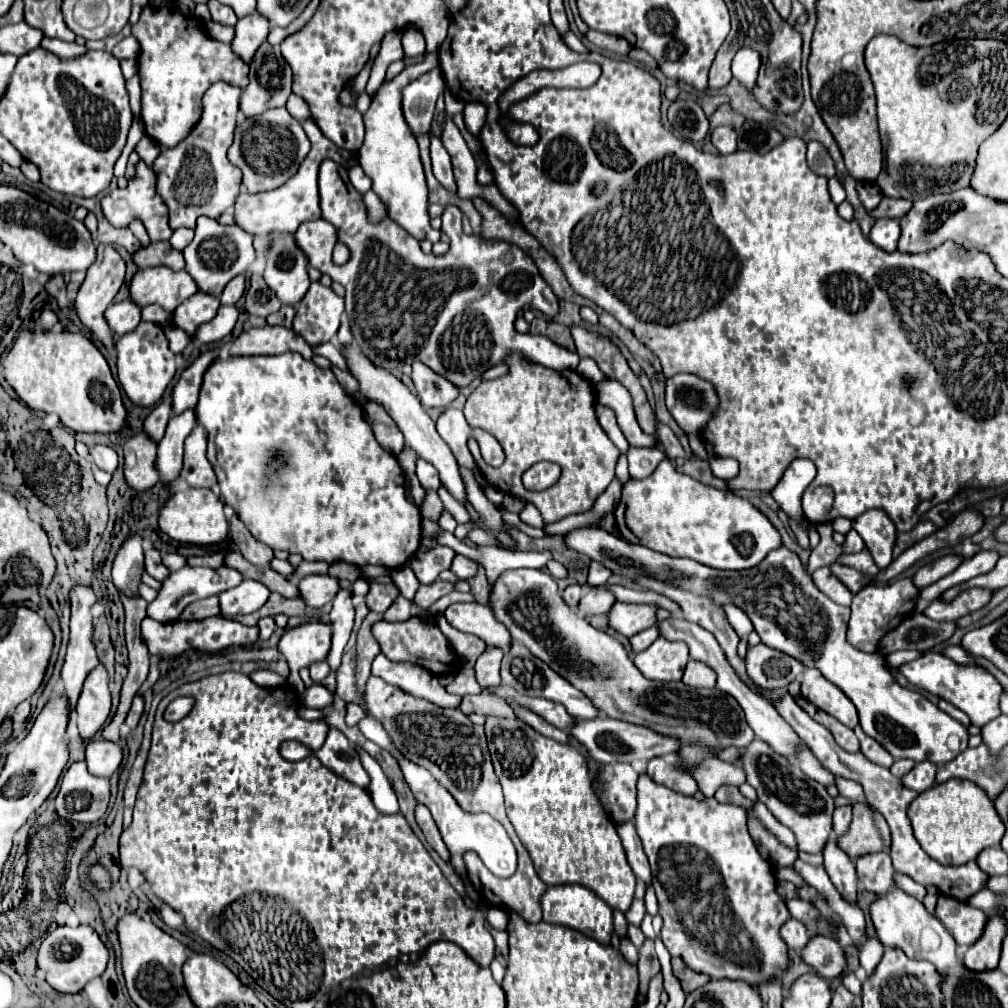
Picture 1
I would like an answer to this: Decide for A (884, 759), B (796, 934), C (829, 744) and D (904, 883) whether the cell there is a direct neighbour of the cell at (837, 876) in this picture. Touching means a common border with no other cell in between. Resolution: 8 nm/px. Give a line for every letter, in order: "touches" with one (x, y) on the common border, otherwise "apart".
A: apart
B: apart
C: apart
D: apart

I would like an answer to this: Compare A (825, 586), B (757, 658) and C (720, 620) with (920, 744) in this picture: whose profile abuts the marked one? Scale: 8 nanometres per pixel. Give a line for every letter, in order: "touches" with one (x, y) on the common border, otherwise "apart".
A: touches (826, 595)
B: touches (784, 653)
C: touches (682, 589)

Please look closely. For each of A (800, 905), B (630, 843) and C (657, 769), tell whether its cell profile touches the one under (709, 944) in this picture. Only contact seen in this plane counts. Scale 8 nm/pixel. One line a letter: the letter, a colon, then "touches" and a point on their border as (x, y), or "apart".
A: touches (787, 908)
B: touches (644, 851)
C: touches (666, 786)

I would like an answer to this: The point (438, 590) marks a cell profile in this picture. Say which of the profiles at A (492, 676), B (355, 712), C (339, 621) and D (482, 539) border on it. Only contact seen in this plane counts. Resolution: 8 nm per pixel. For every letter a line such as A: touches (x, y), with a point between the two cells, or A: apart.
A: apart
B: apart
C: apart
D: apart

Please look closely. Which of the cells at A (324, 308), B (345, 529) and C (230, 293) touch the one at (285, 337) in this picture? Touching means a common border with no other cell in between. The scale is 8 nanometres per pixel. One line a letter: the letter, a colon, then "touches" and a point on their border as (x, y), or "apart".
A: touches (302, 337)
B: touches (274, 354)
C: apart

